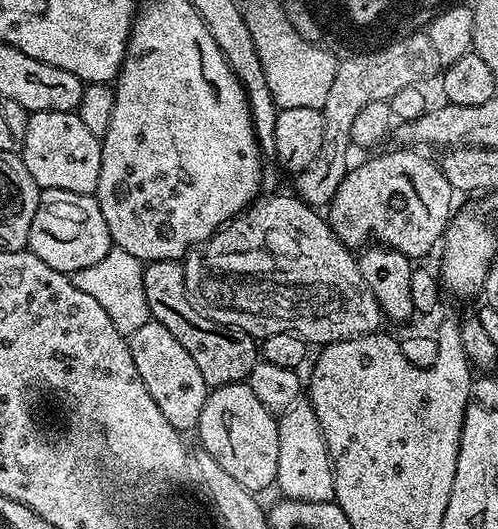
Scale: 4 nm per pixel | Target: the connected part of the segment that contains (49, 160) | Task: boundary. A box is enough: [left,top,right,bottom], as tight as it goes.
[20,111,102,196]

